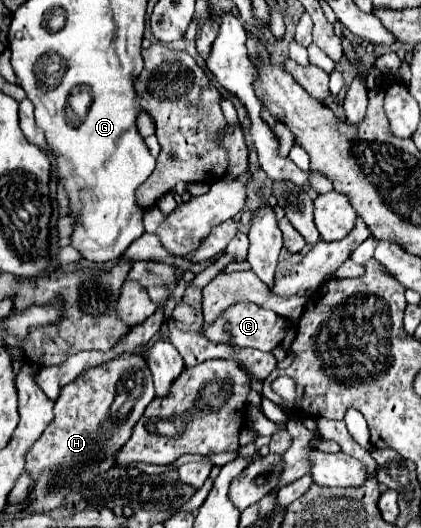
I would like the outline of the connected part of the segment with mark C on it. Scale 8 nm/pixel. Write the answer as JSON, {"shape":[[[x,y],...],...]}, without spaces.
{"shape":[[[235,303],[235,307],[227,307],[227,311],[223,311],[223,319],[219,319],[219,323],[211,323],[211,327],[201,329],[201,333],[213,343],[231,343],[237,347],[253,347],[259,351],[271,351],[273,347],[281,343],[285,335],[283,325],[285,325],[283,317],[277,315],[275,311],[263,309],[255,303]]]}

